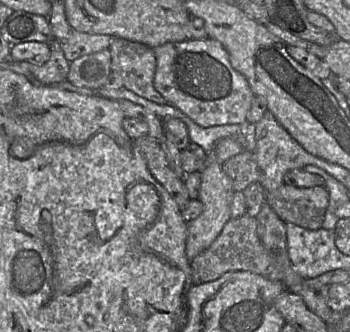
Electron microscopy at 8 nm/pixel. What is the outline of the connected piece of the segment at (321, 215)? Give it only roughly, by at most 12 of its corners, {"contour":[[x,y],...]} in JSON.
{"contour":[[283,184],[267,202],[285,223],[323,228],[325,187]]}

